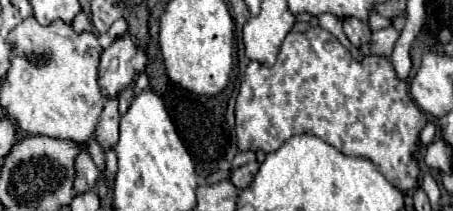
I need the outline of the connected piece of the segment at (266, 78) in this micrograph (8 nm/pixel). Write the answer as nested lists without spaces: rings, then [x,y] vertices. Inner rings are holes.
[[[319,25],[303,33],[287,33],[273,67],[265,67],[257,61],[251,61],[247,65],[235,103],[235,117],[239,151],[273,153],[289,137],[311,133],[335,145],[345,155],[369,157],[377,165],[381,175],[385,175],[385,179],[403,193],[409,193],[419,185],[421,169],[415,151],[421,147],[419,133],[425,127],[427,117],[413,103],[407,79],[397,77],[393,61],[389,57],[367,53],[361,55],[361,59],[355,59],[337,37],[333,37]]]

